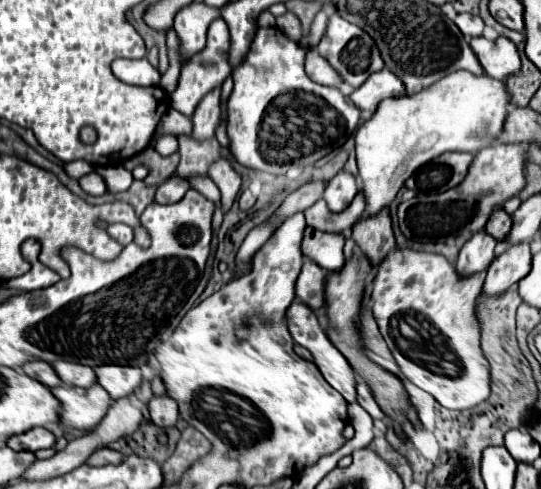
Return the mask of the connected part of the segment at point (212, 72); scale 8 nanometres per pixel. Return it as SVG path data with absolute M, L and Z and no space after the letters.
M215 19L209 25L207 31L207 45L203 51L195 53L193 57L189 57L185 61L185 65L181 67L181 77L177 83L177 89L171 93L171 107L177 109L179 113L191 117L195 111L195 105L203 99L203 95L207 95L213 87L219 87L227 75L231 75L231 65L229 65L229 27L223 19Z

